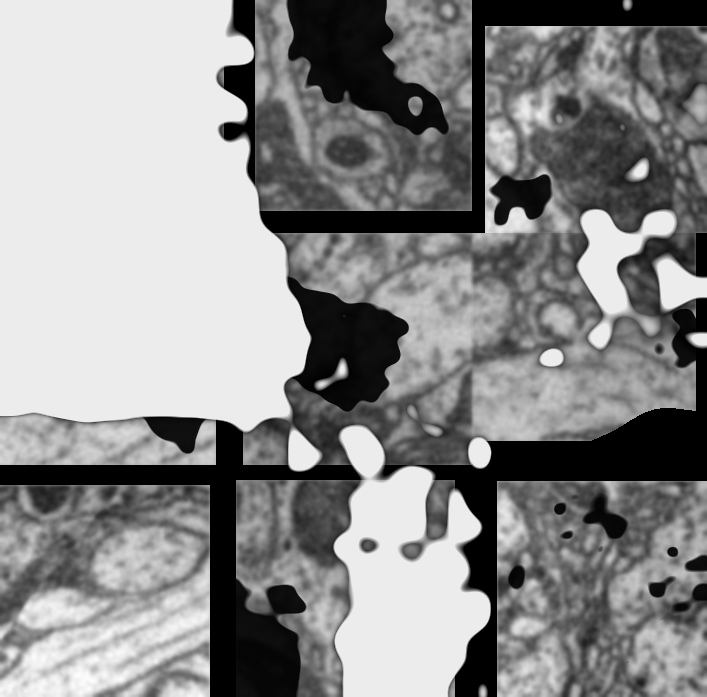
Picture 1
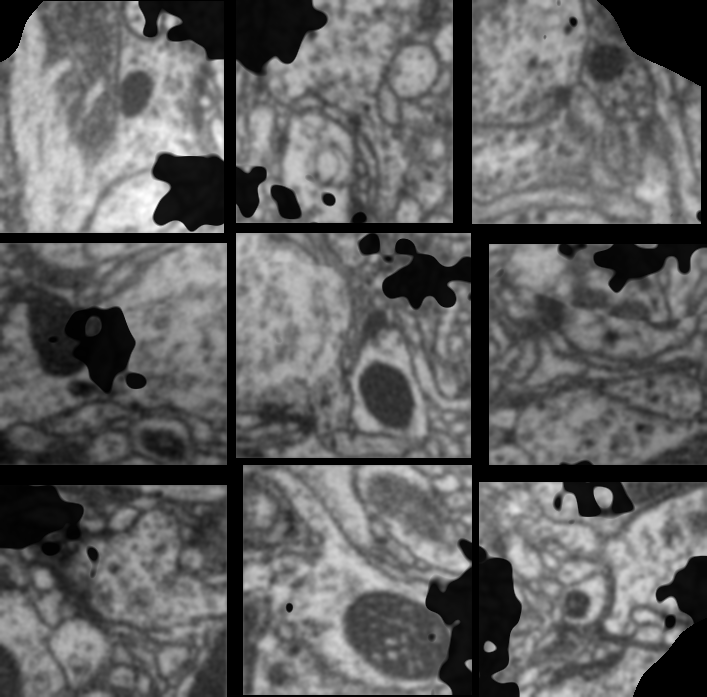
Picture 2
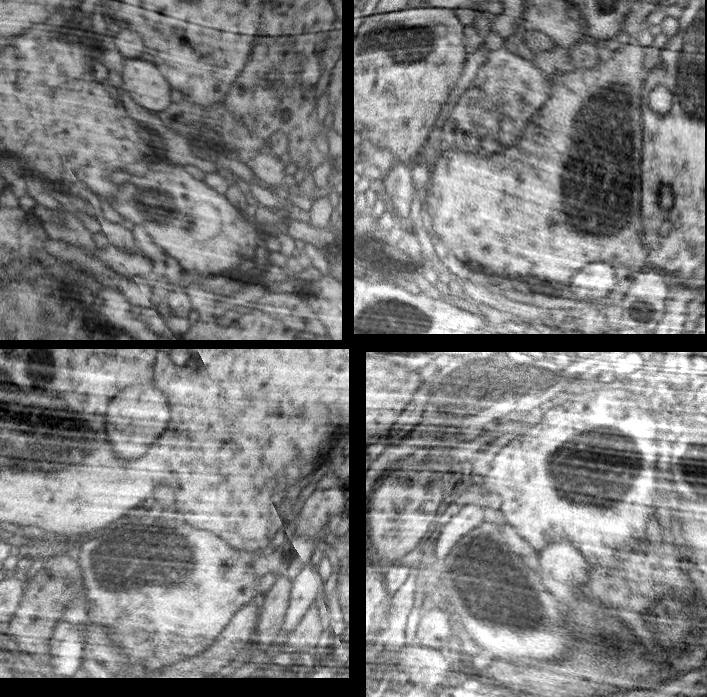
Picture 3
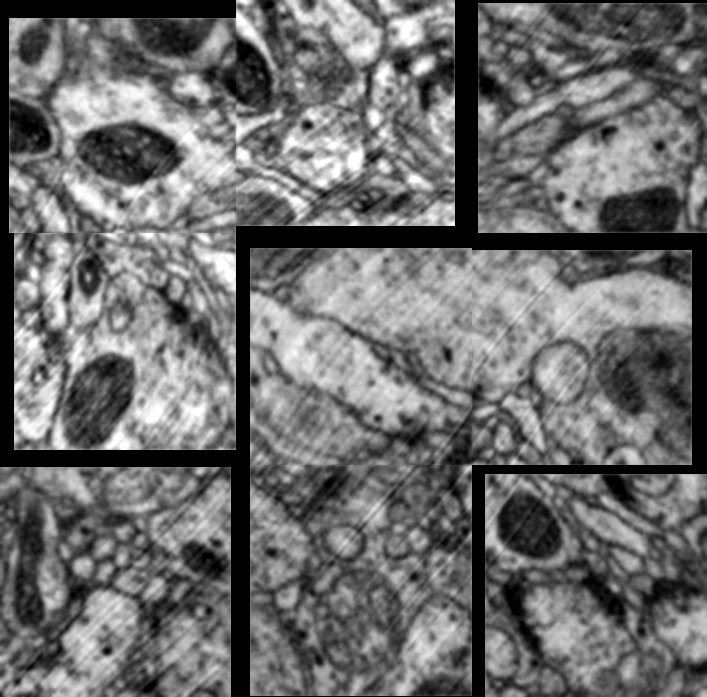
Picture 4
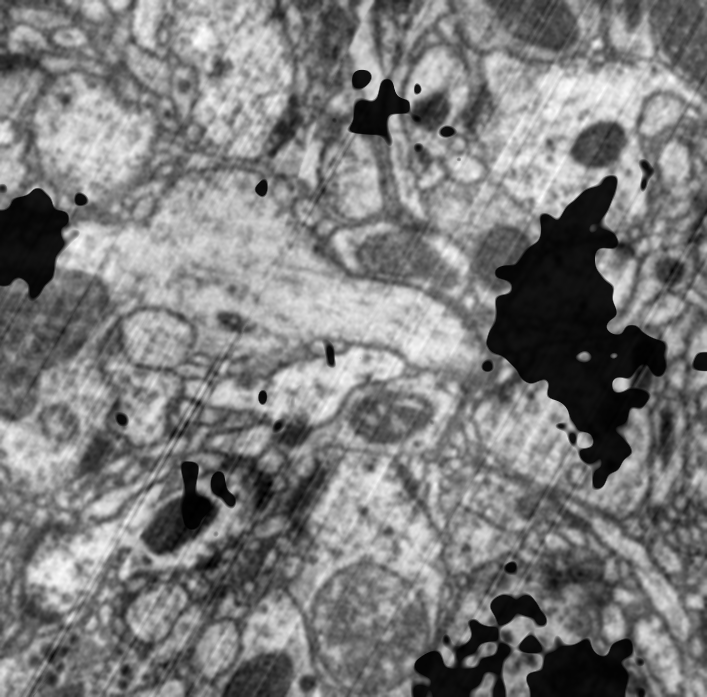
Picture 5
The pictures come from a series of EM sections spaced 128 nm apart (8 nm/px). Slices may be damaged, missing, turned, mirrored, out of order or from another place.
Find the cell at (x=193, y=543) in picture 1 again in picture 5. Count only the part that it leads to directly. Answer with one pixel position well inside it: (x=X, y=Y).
(x=154, y=339)

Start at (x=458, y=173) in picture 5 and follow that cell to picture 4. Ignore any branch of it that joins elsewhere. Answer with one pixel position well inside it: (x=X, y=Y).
(x=242, y=126)

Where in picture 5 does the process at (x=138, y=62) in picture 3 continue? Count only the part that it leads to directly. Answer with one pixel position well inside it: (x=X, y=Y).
(x=216, y=648)

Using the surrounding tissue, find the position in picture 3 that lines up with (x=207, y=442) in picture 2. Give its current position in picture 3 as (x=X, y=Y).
(x=316, y=478)

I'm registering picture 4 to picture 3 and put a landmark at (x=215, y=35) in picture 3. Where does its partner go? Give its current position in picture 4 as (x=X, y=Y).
(x=412, y=671)

